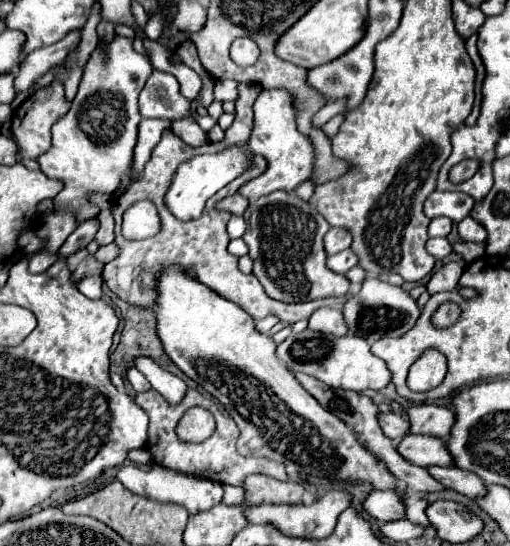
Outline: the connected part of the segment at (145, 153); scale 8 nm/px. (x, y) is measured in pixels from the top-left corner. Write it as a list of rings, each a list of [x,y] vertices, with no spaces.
[[[155,118],[153,120],[141,120],[141,124],[139,124],[139,140],[137,140],[135,154],[133,154],[133,164],[131,164],[135,174],[139,174],[145,168],[147,160],[151,158],[153,148],[157,146],[163,130],[167,130],[167,128],[171,128],[169,120],[155,120]]]

